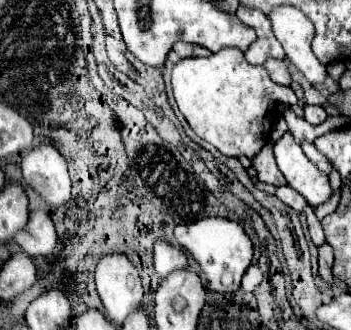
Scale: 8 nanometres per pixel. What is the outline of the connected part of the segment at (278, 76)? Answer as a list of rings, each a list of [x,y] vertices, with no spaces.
[[[269,58],[269,60],[265,60],[263,68],[269,72],[269,76],[271,76],[271,80],[273,80],[273,82],[283,84],[283,86],[289,86],[289,84],[291,84],[291,78],[289,78],[287,66],[285,66],[281,60]]]

